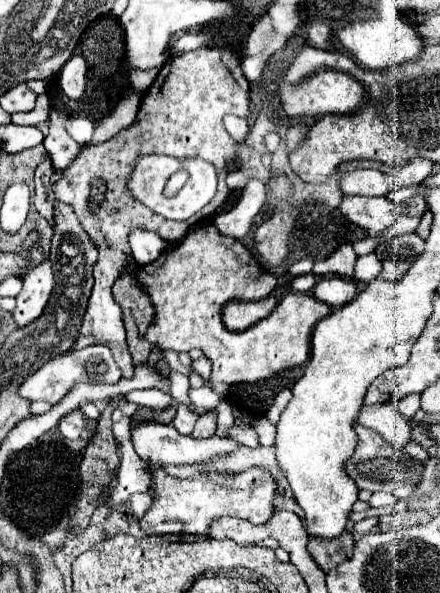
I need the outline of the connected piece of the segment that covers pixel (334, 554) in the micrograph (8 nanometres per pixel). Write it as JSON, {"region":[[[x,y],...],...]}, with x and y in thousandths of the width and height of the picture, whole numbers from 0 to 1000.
{"region":[[[782,895],[773,906],[755,909],[755,912],[732,912],[732,909],[705,906],[700,926],[705,926],[705,936],[714,939],[714,946],[727,953],[727,960],[741,963],[741,960],[755,960],[759,953],[773,953],[782,943],[795,939],[795,933],[805,926],[805,906],[791,895]]]}

